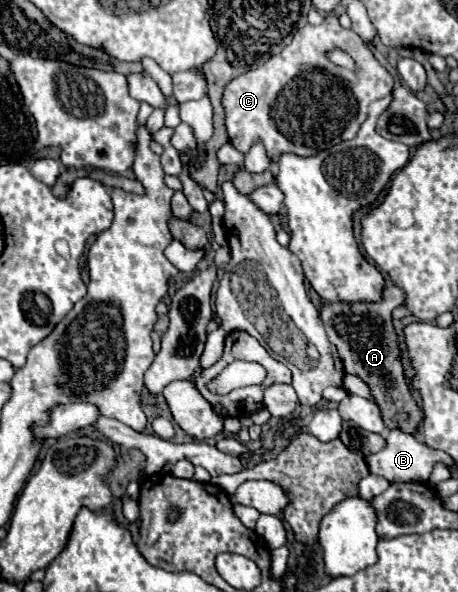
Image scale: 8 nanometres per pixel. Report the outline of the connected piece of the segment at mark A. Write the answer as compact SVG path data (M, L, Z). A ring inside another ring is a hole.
M386 281L382 303L324 305L320 311L320 317L324 321L328 339L338 349L338 355L344 363L346 373L354 373L370 385L372 395L374 395L376 403L380 405L380 413L382 413L386 427L388 429L400 427L406 433L414 433L420 425L422 413L416 405L410 385L404 379L402 363L398 361L398 343L396 343L392 319L390 319L390 313L398 305L404 305L404 291L396 285L392 285L392 281Z

